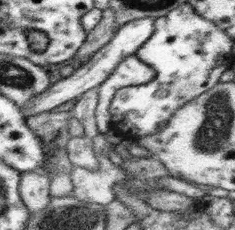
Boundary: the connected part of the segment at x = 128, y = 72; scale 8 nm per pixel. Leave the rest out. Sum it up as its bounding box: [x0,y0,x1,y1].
[95,55,154,133]

